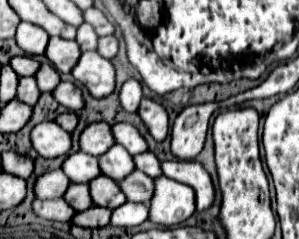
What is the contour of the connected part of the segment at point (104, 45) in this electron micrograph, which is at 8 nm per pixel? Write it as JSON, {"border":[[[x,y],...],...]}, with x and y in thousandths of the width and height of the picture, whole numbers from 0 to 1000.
{"border":[[[348,151],[348,159],[328,167],[321,218],[334,218],[334,234],[375,243],[388,226],[388,209],[395,209],[395,167],[381,151]]]}

